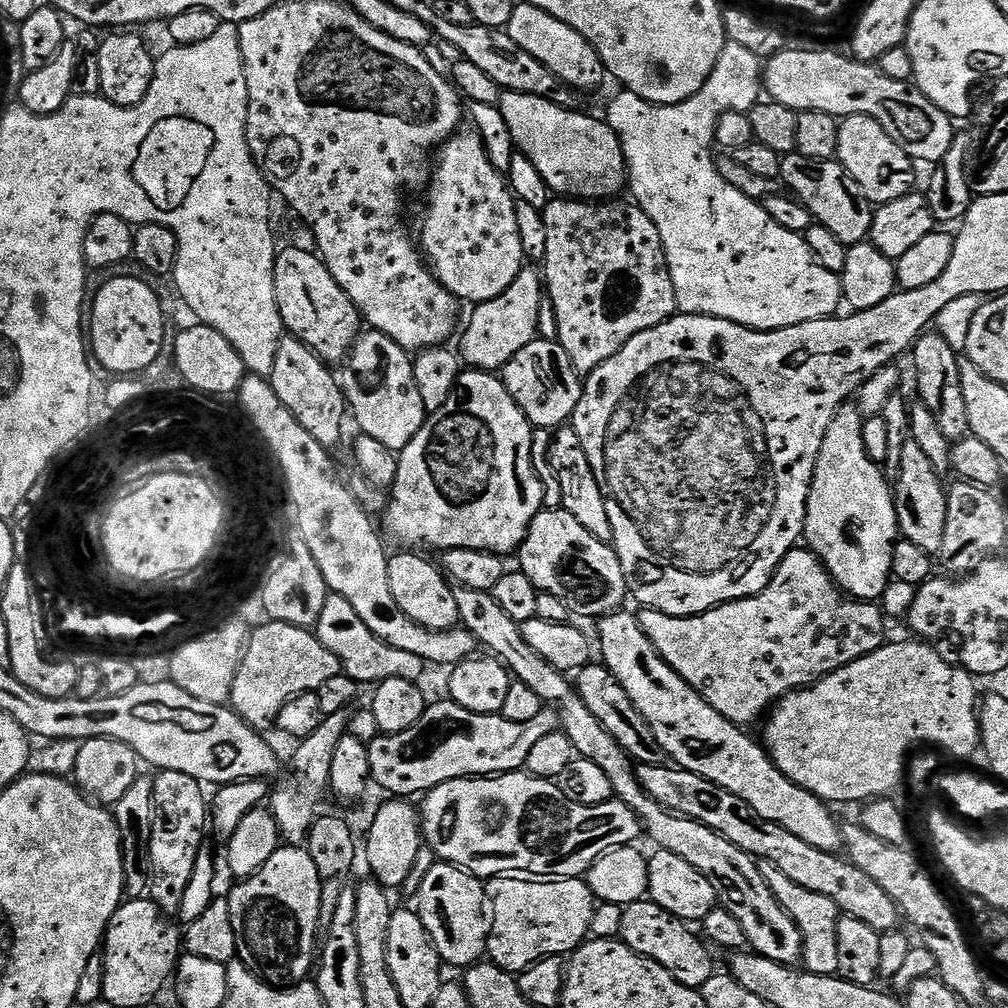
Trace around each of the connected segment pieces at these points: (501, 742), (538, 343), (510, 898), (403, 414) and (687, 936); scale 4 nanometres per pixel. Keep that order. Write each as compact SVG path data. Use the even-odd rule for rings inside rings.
M450 698L443 699L437 704L429 703L422 718L418 718L410 730L381 734L367 744L371 783L388 792L384 794L389 797L419 797L442 782L505 776L508 772L521 771L536 743L560 728L559 714L547 706L526 722L510 722L510 718L499 714L474 714L474 710L466 710Z
M537 338L522 346L522 350L518 350L518 354L504 365L502 379L510 398L514 398L533 429L555 430L567 425L580 401L581 373L574 370L570 354L566 354L564 347L555 339Z
M505 874L489 879L486 900L490 905L487 959L505 972L519 974L546 956L567 957L590 936L590 918L598 903L584 878L517 878Z
M375 330L365 331L356 340L347 360L343 361L344 377L338 383L343 391L350 416L356 419L359 431L365 436L382 442L394 453L400 453L422 430L426 413L418 382L414 382L413 357L388 336Z
M645 898L633 904L623 905L622 930L619 939L623 940L630 950L658 962L682 986L703 989L704 984L714 974L709 945L699 935L691 932L689 925L674 914L662 910L651 898Z

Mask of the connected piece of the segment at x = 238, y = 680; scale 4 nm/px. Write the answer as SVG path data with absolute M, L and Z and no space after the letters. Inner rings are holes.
M268 620L261 628L251 629L244 654L232 683L230 707L245 724L257 730L272 728L286 702L307 692L316 692L322 682L341 675L338 658L322 646L315 631Z

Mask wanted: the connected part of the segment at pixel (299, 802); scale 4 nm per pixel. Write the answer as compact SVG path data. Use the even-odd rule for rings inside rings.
M338 710L338 714L325 716L324 721L306 739L295 745L296 753L292 756L292 777L285 784L280 784L270 796L270 811L281 837L289 845L300 846L307 841L308 832L311 830L314 817L318 810L324 792L330 788L330 766L334 763L334 749L344 736L349 735L352 722L352 712Z

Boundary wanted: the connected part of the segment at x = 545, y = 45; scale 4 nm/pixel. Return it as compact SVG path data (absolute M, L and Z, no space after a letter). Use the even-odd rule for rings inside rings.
M520 2L517 3L506 30L510 38L514 38L514 42L518 42L522 50L526 50L526 54L538 58L538 62L542 62L542 66L546 66L550 74L554 74L571 88L577 88L580 93L588 94L606 80L604 63L602 58L598 58L598 50L594 50L594 46L590 46L590 42L586 42L586 38L582 38L582 34L578 34L574 26L566 26L566 22L554 18L554 14L546 14L546 10L538 6Z

